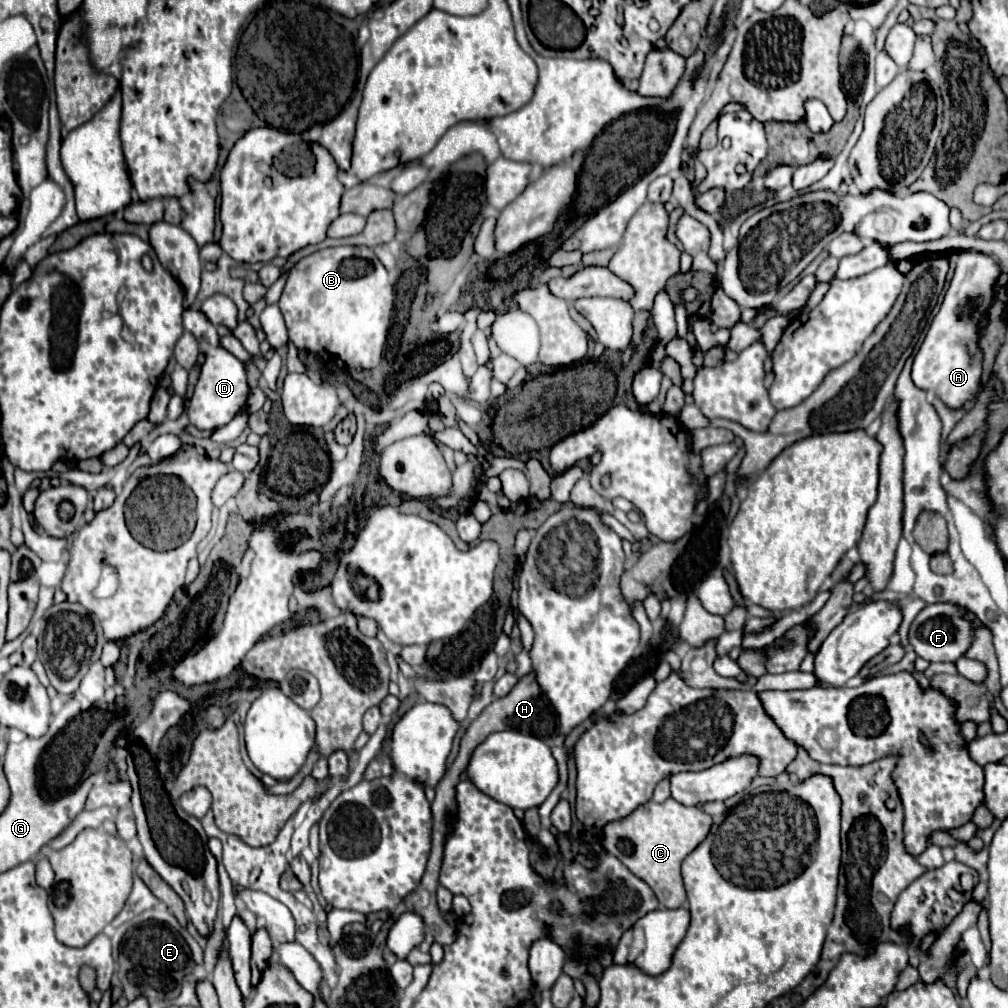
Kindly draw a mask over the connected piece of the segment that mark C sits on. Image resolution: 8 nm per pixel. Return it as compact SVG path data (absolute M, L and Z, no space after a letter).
M668 798L662 804L648 800L626 818L608 822L602 828L602 846L608 854L616 856L632 874L644 880L654 890L662 906L678 908L686 900L680 864L706 838L710 826L712 818L696 806L686 808L674 798Z

